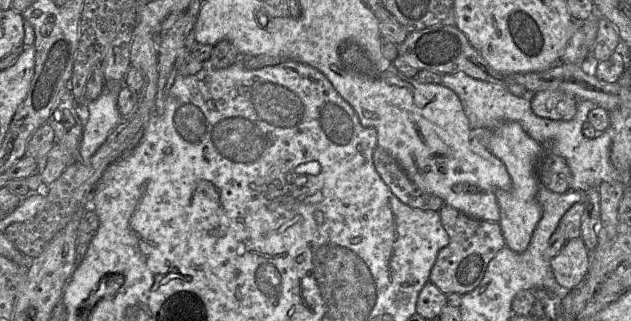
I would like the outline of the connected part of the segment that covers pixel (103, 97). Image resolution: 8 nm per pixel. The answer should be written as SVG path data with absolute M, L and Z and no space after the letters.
M124 82L105 83L98 98L87 102L89 118L83 128L79 160L87 162L122 121L117 106L118 93Z

